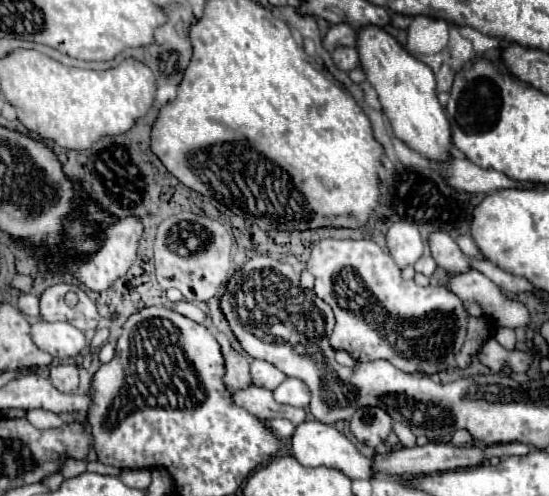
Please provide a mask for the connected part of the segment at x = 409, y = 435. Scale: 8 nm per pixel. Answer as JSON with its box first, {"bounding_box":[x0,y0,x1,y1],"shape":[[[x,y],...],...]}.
{"bounding_box":[393,422,415,446],"shape":[[[395,422],[395,424],[393,424],[393,430],[395,430],[395,434],[399,436],[401,446],[413,446],[413,444],[415,444],[415,436],[413,436],[413,432],[411,432],[405,424]]]}

